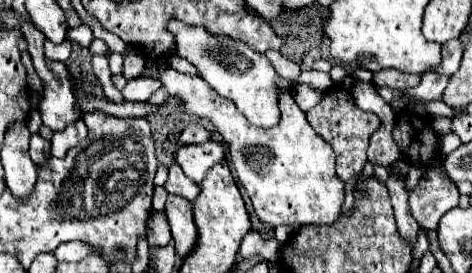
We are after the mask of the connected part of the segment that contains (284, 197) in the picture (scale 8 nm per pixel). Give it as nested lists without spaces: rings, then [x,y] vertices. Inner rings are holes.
[[[147,60],[149,76],[161,76],[163,88],[181,98],[185,112],[209,120],[229,144],[233,166],[239,182],[247,190],[253,210],[263,224],[275,226],[329,226],[343,208],[345,186],[335,172],[333,148],[311,128],[305,112],[295,104],[291,92],[281,94],[281,122],[275,128],[263,130],[251,126],[231,100],[217,96],[199,76],[181,74],[173,68],[159,70],[157,62]]]

